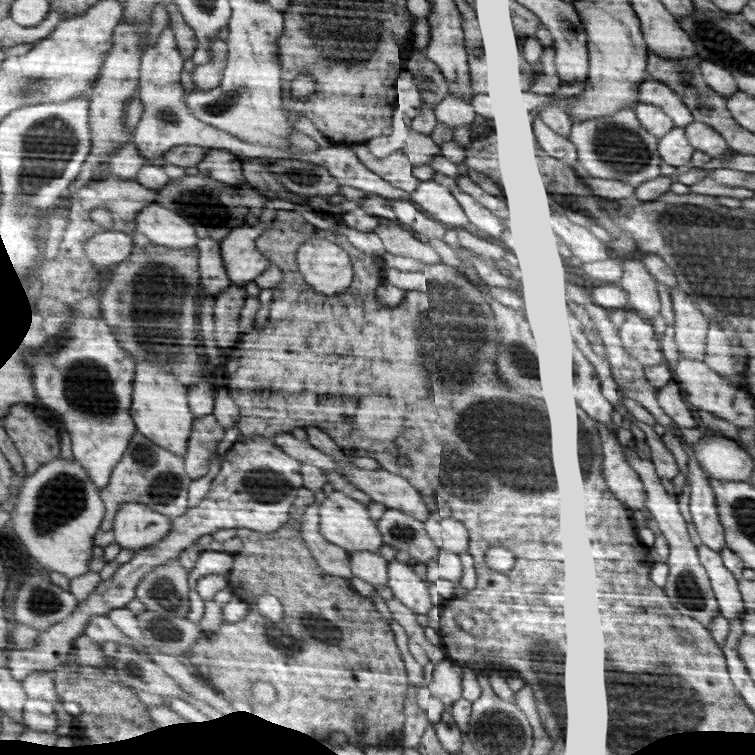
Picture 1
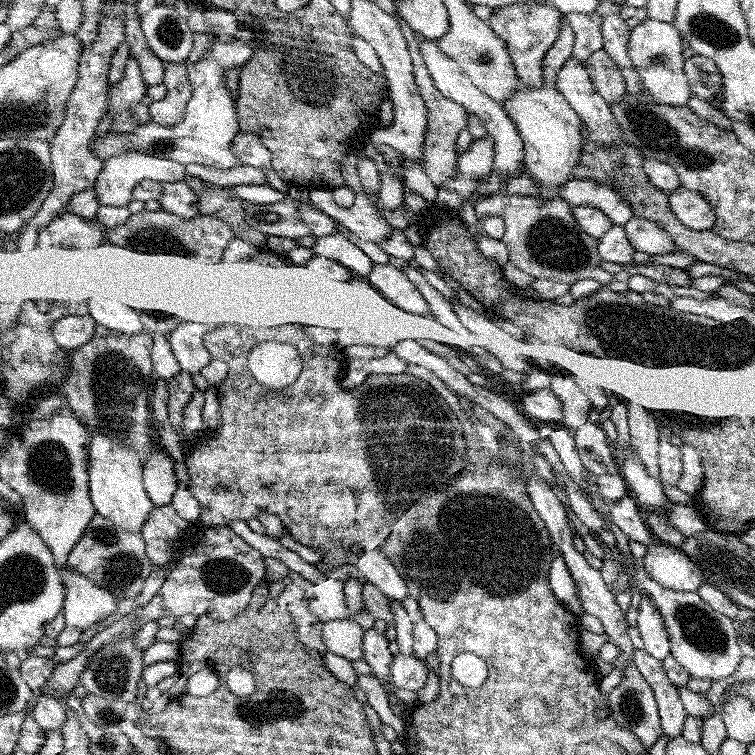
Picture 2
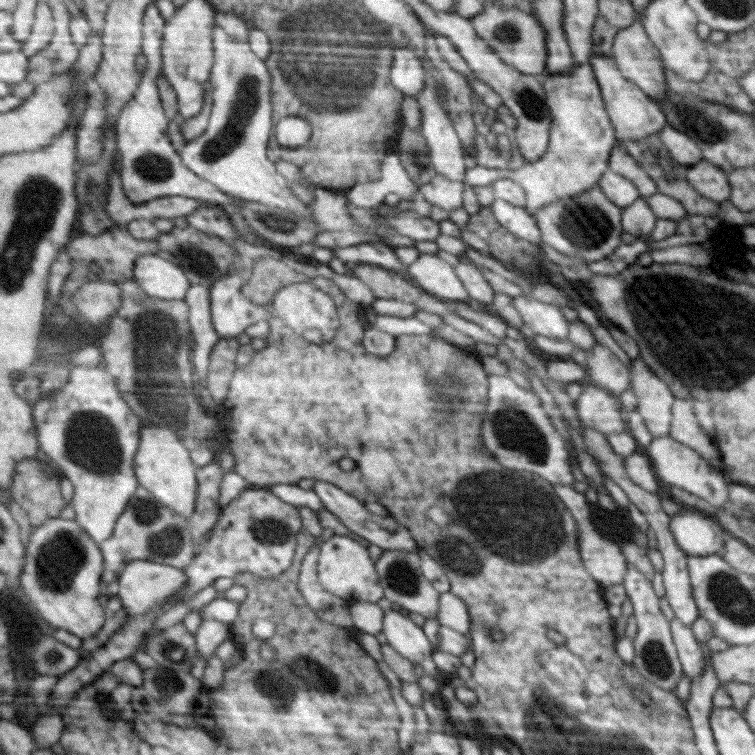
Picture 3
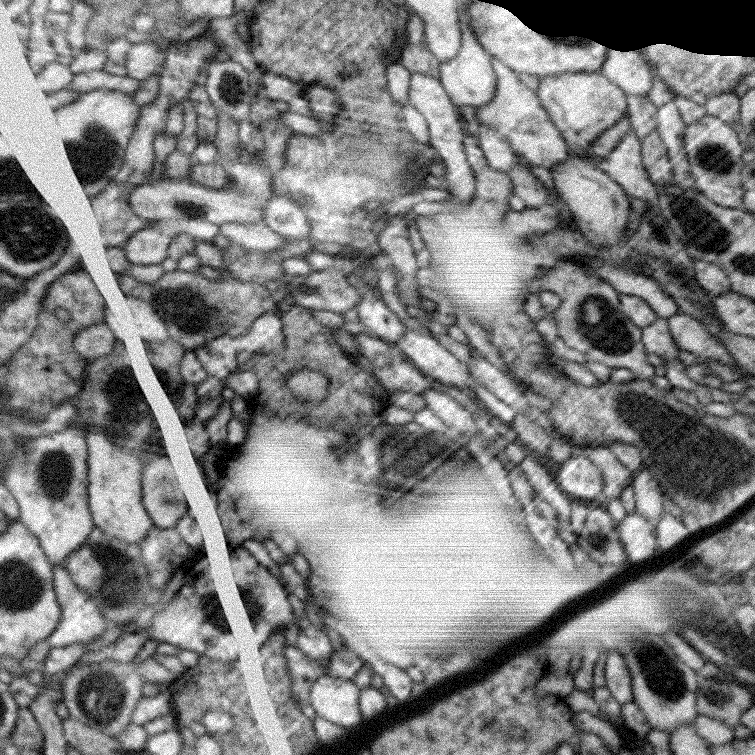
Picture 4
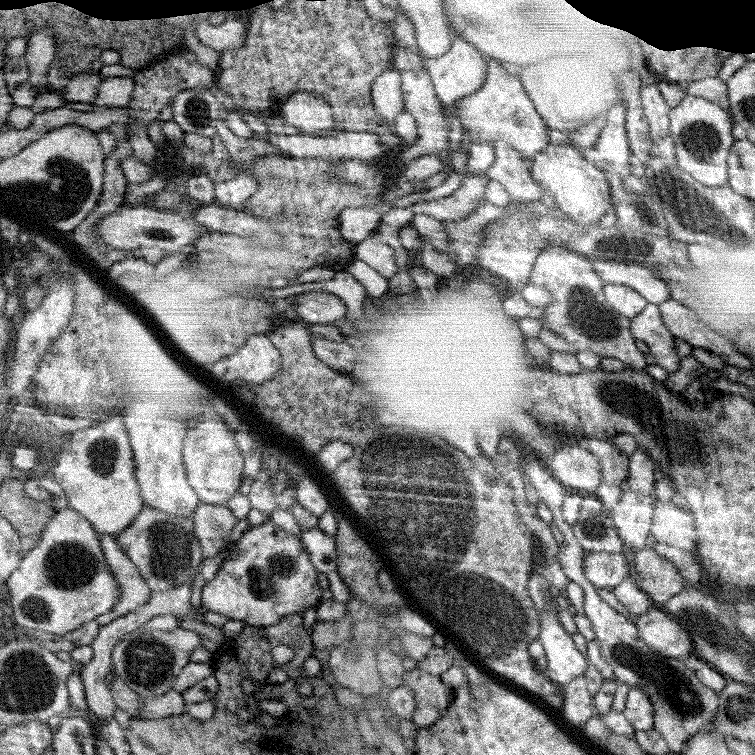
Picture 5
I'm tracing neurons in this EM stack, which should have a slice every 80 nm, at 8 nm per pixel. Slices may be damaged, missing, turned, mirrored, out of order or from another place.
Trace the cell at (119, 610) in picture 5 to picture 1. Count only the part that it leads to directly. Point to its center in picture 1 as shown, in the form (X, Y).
(136, 526)

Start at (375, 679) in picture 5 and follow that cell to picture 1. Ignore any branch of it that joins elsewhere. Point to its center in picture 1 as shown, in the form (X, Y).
(371, 568)

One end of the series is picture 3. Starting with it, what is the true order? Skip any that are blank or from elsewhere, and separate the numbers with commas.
3, 1, 2, 4, 5

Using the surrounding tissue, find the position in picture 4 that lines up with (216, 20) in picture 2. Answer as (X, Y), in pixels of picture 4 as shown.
(277, 85)

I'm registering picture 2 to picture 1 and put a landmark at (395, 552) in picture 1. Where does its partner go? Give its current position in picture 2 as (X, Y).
(368, 628)

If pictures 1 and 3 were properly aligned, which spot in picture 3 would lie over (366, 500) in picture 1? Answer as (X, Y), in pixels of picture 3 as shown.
(367, 545)

